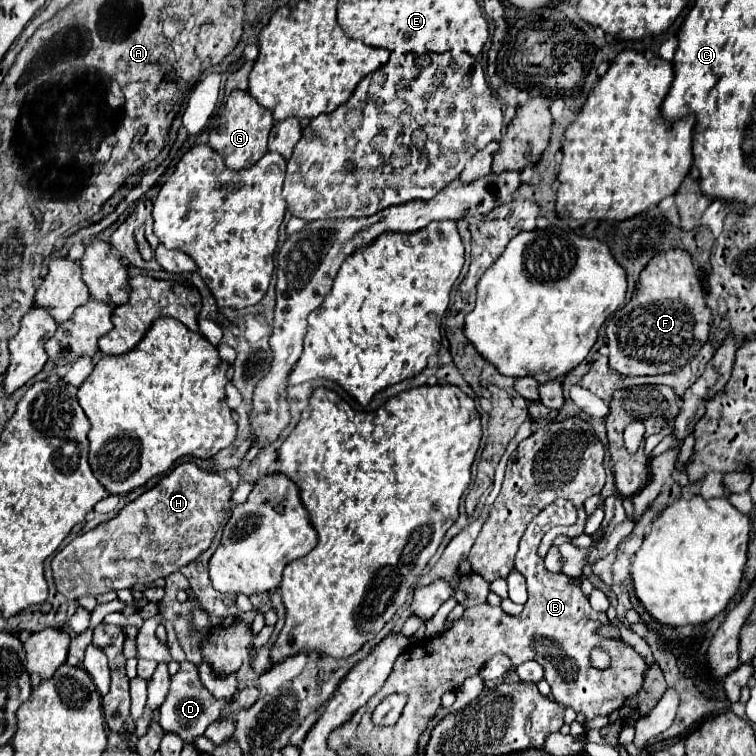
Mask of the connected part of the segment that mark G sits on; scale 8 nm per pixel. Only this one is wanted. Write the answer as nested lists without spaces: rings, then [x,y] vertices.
[[[235,89],[229,95],[229,101],[225,103],[219,127],[211,129],[211,133],[209,133],[209,145],[215,151],[219,151],[219,155],[223,155],[225,165],[229,169],[237,171],[237,169],[243,169],[243,167],[249,167],[249,165],[257,163],[265,155],[267,137],[269,137],[271,127],[273,127],[271,111],[259,107],[259,103],[247,91]]]

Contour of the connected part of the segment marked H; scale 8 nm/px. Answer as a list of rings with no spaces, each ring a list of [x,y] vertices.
[[[195,463],[177,465],[167,477],[163,477],[153,489],[145,491],[131,503],[127,503],[113,519],[77,535],[67,543],[59,555],[53,559],[53,575],[59,593],[67,599],[79,599],[81,595],[99,595],[107,591],[117,591],[133,587],[137,583],[153,583],[161,577],[167,577],[181,567],[195,561],[203,551],[209,549],[215,533],[227,521],[233,507],[233,489],[227,479],[209,469],[201,469]]]

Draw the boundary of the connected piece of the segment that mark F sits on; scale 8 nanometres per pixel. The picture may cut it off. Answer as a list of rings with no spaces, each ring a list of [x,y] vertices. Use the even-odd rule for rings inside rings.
[[[661,251],[641,271],[631,301],[607,321],[609,365],[631,377],[677,371],[707,343],[711,323],[713,315],[689,251]]]

